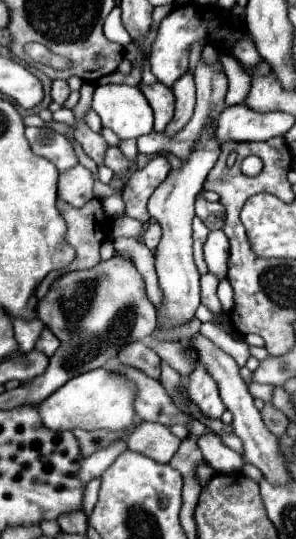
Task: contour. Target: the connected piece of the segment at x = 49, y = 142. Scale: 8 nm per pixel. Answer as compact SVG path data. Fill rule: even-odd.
M26 128L26 138L30 142L32 152L50 160L52 164L56 164L56 168L60 172L66 172L66 170L78 166L76 152L62 134L50 130L50 128Z

